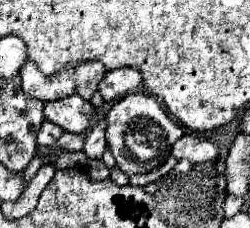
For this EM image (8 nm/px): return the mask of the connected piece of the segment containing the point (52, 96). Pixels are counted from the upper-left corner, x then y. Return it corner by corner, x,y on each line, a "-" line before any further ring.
29,60
21,70
21,84
29,96
39,100
59,100
71,94
79,94
81,98
89,100
105,72
107,70
101,62
89,60
63,72
45,76
37,72
35,64

